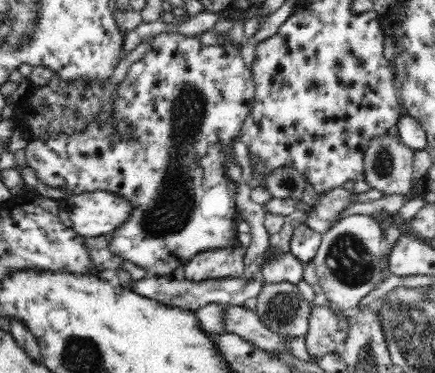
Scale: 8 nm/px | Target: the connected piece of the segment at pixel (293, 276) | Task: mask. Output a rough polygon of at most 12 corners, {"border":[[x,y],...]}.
{"border":[[269,240],[262,258],[262,284],[297,284],[305,264],[290,251],[273,253]]}

